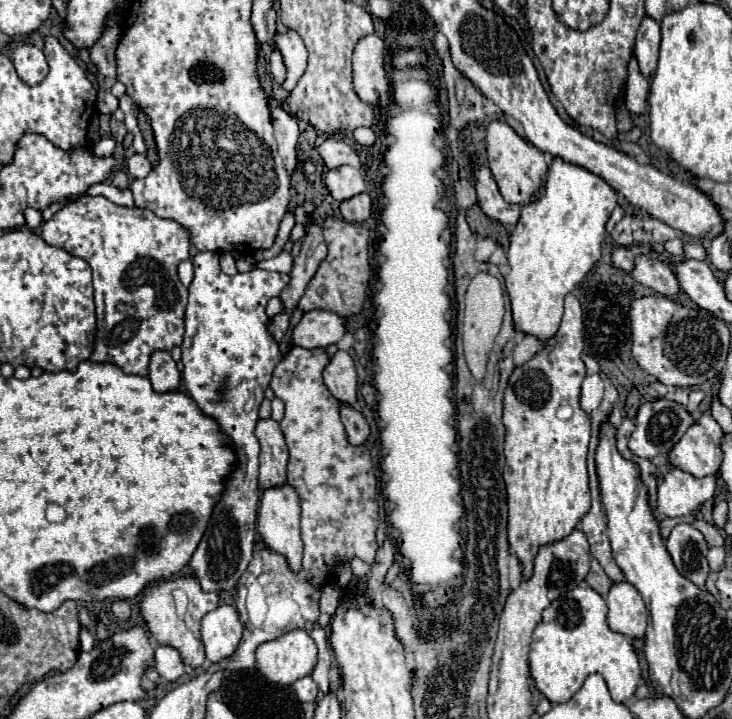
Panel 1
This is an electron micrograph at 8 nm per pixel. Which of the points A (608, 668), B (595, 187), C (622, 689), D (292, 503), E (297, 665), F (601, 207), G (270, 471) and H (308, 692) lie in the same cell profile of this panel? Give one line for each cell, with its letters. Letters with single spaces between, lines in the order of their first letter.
A C
B F
D
E
G
H

